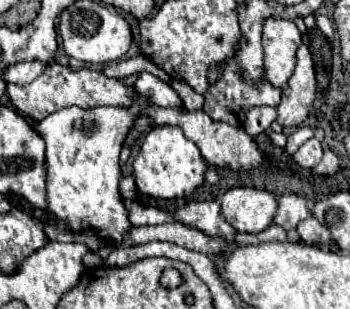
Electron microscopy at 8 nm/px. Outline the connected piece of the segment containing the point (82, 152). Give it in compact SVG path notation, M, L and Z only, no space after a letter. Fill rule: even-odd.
M70 106L64 110L58 110L36 124L36 132L46 142L46 166L48 166L48 210L72 232L84 232L94 230L96 236L104 242L96 250L96 254L106 262L108 254L122 244L126 234L132 230L132 222L128 220L128 210L124 206L124 200L118 192L120 186L120 150L124 144L124 138L128 134L128 128L132 128L132 120L138 112L138 106L132 108L92 108L82 110L78 106Z

